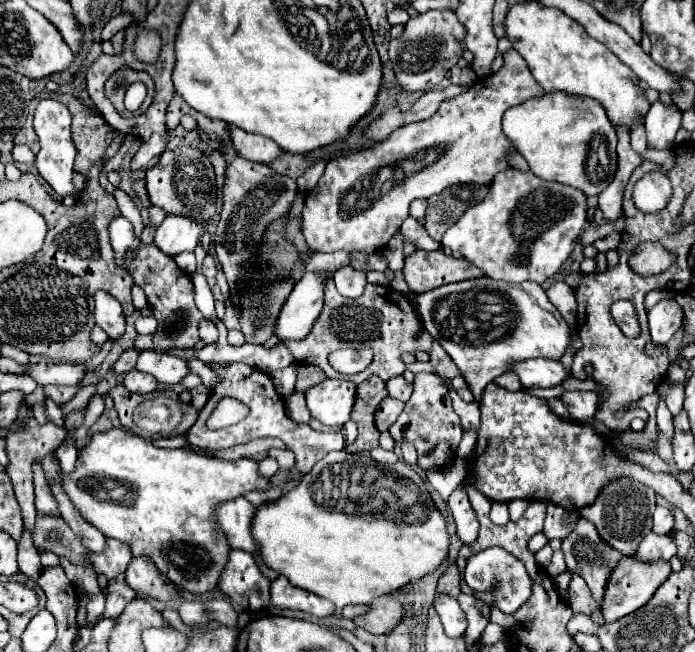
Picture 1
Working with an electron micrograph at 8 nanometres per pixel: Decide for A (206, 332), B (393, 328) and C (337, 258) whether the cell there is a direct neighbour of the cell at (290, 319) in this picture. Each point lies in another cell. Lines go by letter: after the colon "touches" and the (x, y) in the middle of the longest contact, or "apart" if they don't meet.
A: apart
B: touches (315, 320)
C: touches (319, 270)

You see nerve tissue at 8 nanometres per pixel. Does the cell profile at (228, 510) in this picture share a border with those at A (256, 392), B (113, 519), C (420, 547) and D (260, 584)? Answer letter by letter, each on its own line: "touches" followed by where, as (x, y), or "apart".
A: apart
B: touches (216, 523)
C: touches (251, 532)
D: touches (242, 549)

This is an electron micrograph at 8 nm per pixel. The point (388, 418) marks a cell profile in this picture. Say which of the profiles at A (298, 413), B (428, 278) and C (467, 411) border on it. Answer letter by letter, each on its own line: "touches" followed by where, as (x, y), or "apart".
A: apart
B: apart
C: apart

